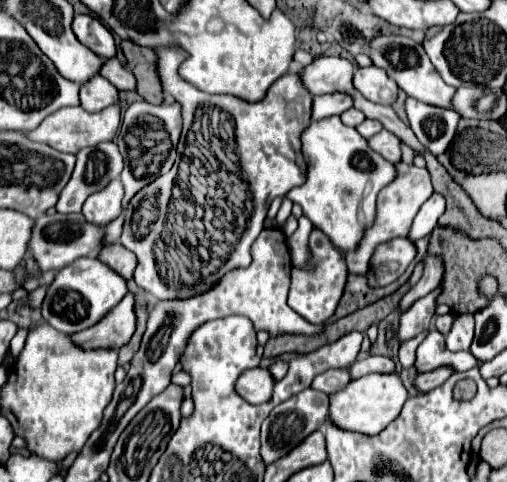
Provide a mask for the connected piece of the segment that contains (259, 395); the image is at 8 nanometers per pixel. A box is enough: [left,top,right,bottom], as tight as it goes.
[235,368,275,404]

